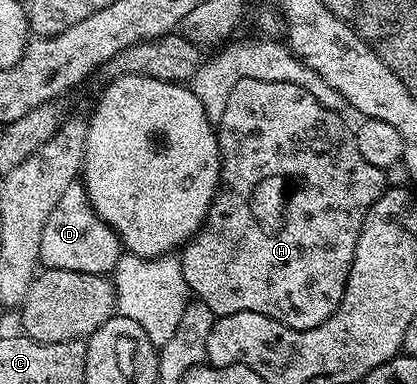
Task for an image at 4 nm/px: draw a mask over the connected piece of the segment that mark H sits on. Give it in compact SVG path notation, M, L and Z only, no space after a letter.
M237 81L233 85L233 93L229 93L229 101L225 104L225 113L217 125L219 136L219 190L207 219L199 232L182 248L181 260L184 277L190 294L198 302L209 305L209 309L217 317L229 313L265 313L265 317L273 317L273 321L281 321L298 331L313 329L321 325L337 309L341 297L345 293L345 285L349 277L349 269L353 265L353 257L357 249L359 234L363 228L369 209L378 201L388 188L384 171L377 165L369 165L361 152L357 150L354 130L343 120L344 116L337 111L325 109L313 93L301 89L301 85L289 85L285 81Z

